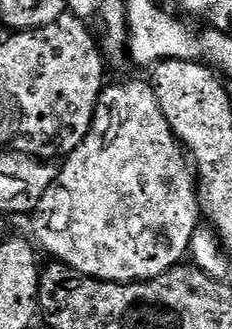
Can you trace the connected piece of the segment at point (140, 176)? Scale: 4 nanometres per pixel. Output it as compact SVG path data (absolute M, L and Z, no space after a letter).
M146 80L143 81L127 81L124 85L108 84L104 88L95 108L95 118L89 127L89 135L85 135L82 143L72 153L68 153L62 164L58 166L55 182L49 187L49 191L45 191L45 195L41 195L41 203L37 203L35 212L29 217L31 229L35 232L36 238L34 237L34 240L44 254L46 254L45 252L52 253L55 256L52 258L56 262L73 267L85 275L96 277L102 281L148 281L169 271L188 256L195 230L201 225L197 177L189 164L188 154L161 111L159 100L155 94L155 86Z

